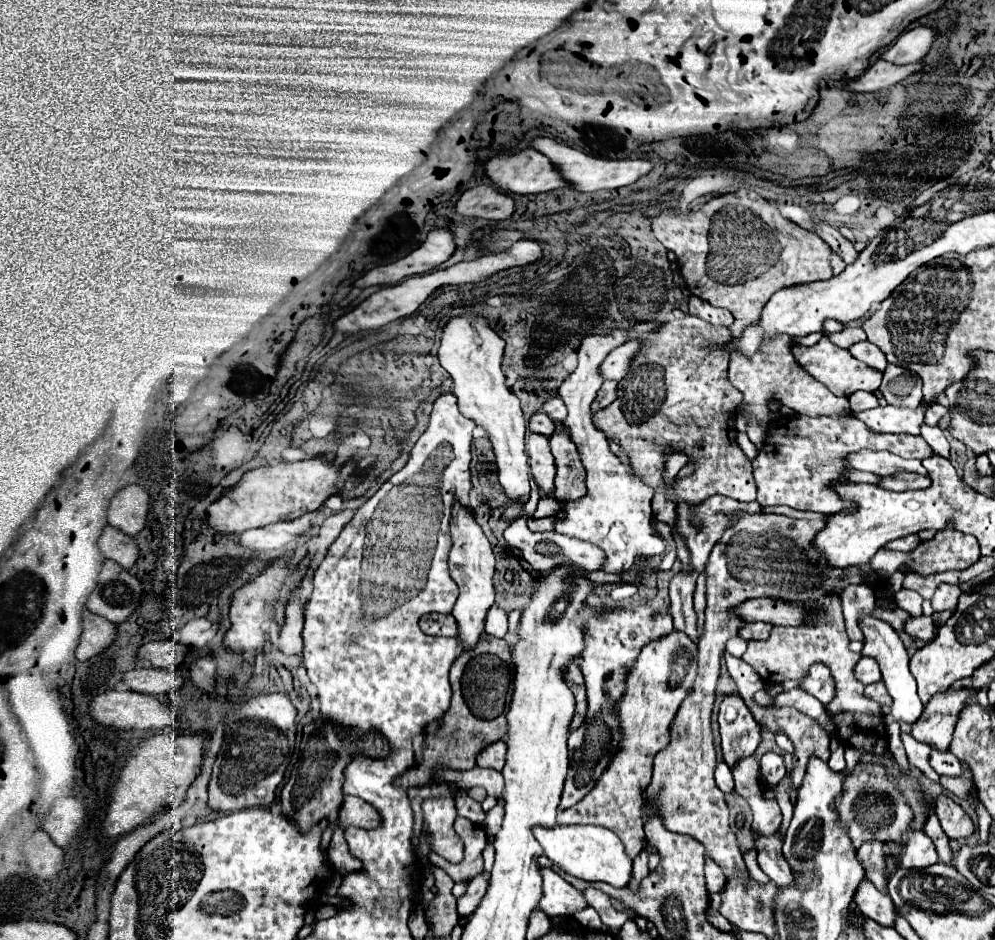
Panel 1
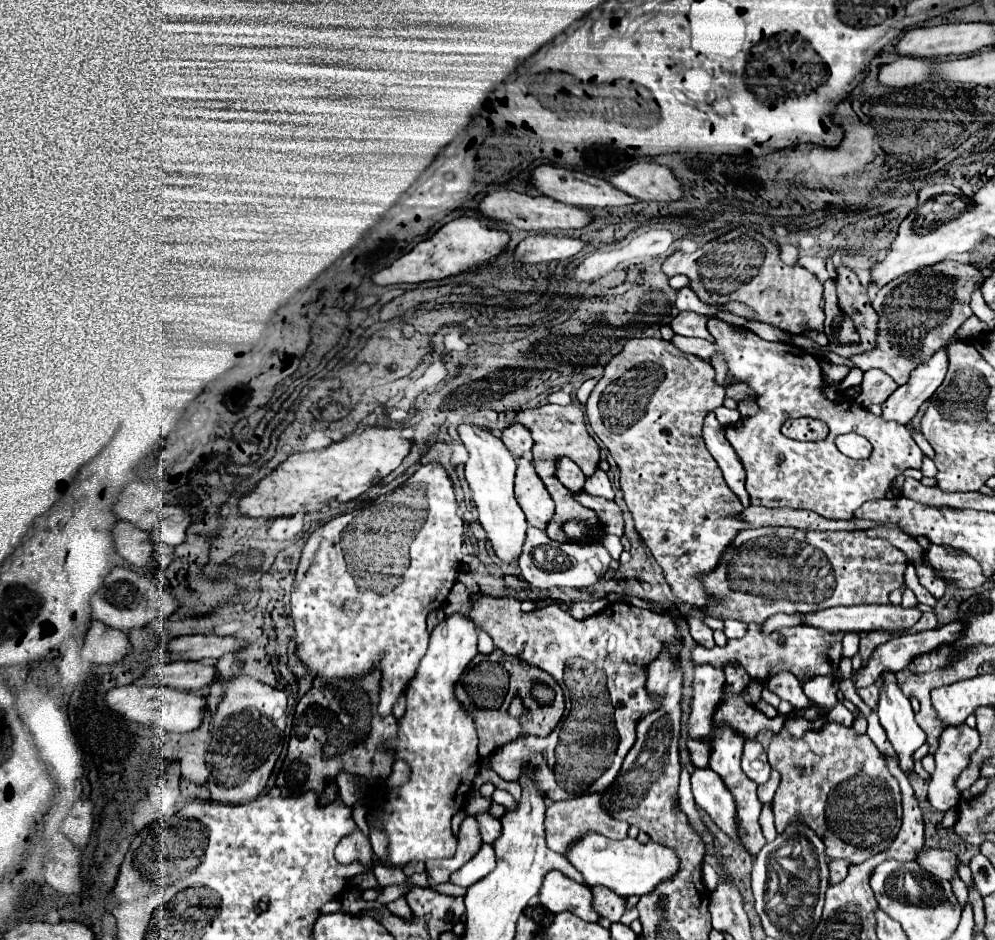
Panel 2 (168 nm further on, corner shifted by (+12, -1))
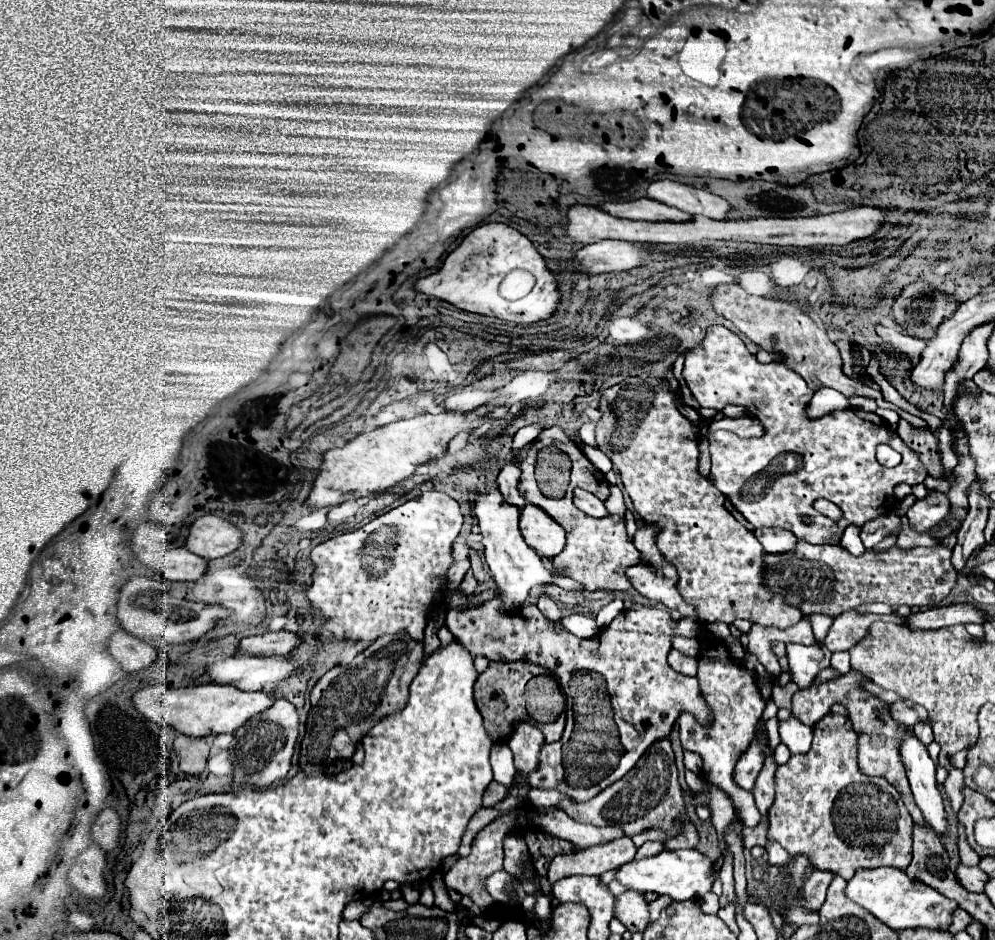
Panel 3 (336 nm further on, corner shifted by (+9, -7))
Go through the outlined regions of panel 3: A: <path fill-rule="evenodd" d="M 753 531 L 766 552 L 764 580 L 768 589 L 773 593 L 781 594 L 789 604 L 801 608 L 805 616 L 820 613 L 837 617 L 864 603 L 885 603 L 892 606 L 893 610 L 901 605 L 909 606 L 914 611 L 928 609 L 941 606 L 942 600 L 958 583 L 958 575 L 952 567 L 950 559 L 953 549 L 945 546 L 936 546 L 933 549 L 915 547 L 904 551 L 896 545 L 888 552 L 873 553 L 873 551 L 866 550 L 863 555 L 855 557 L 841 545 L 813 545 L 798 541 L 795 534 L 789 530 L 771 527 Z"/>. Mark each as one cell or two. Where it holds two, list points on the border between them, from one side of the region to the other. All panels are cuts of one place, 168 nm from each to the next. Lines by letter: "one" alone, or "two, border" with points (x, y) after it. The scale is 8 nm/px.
A: two, border (798, 541), (794, 552), (766, 554)

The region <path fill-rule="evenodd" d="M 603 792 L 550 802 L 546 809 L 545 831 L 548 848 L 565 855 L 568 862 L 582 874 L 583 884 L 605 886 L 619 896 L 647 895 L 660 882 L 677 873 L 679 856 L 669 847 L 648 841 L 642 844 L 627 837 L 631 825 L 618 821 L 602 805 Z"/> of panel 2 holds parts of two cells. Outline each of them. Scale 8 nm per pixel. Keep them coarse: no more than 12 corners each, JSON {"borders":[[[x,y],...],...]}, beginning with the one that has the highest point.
{"borders":[[[603,792],[550,802],[548,848],[565,855],[588,831],[612,840],[631,825],[602,805]],[[591,831],[565,857],[588,887],[647,895],[680,863],[669,847]]]}

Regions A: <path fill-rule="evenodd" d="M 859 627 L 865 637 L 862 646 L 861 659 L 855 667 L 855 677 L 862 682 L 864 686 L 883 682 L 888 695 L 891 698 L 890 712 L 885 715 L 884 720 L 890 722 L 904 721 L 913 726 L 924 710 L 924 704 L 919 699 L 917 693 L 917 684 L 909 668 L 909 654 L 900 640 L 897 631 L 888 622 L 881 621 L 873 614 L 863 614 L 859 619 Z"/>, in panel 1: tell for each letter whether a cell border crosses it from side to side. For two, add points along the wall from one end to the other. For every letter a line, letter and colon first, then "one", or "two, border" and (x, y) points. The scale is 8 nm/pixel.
A: two, border (862, 656), (869, 655), (875, 660), (881, 673), (882, 681)

